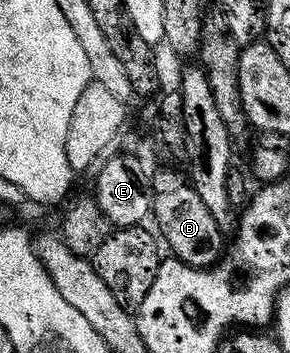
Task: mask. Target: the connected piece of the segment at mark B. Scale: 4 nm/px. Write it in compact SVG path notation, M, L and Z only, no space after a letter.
M174 171L153 172L152 219L158 222L157 234L165 246L166 243L170 246L169 254L173 258L190 267L211 267L222 258L224 233L213 220L208 207L200 201L199 194L185 174L177 175Z

